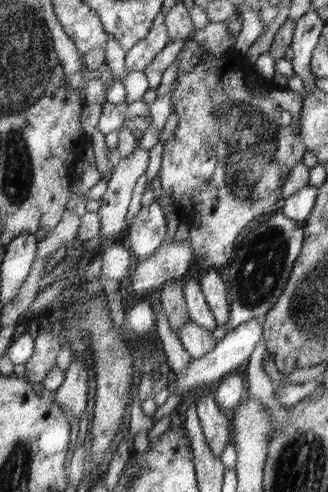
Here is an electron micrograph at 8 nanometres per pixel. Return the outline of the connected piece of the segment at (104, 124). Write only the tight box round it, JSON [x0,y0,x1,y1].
[96,99,152,135]

